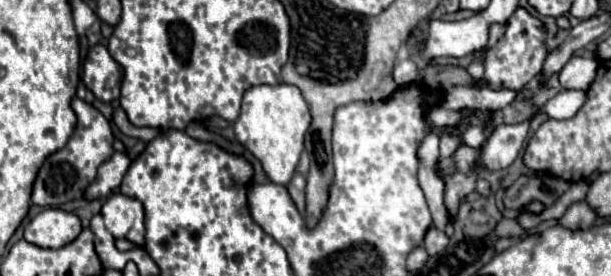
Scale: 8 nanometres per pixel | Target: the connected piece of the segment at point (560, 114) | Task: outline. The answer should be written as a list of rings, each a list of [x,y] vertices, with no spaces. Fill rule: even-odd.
[[[563,90],[555,98],[551,98],[547,104],[543,104],[541,110],[549,118],[565,120],[565,118],[573,118],[577,114],[577,110],[585,104],[585,100],[587,100],[585,90]]]

